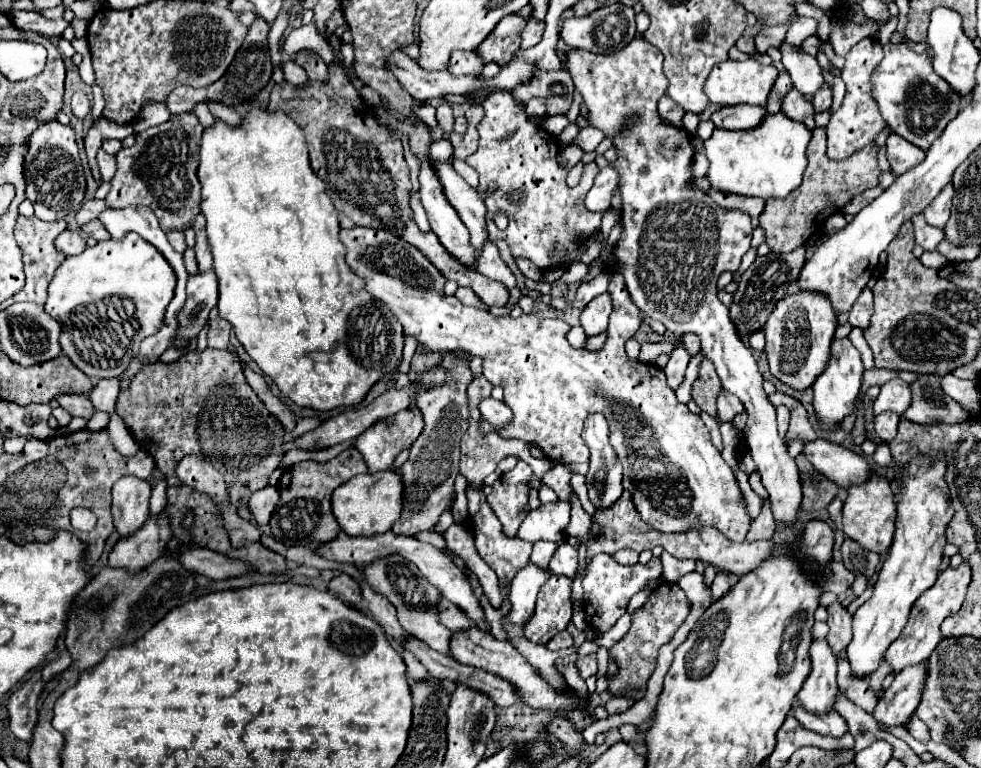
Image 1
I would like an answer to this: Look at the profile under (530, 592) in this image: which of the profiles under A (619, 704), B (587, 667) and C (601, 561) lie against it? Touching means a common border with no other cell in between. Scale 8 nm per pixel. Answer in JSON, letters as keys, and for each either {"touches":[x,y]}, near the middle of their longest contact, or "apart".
{"A":"apart","B":"apart","C":"apart"}

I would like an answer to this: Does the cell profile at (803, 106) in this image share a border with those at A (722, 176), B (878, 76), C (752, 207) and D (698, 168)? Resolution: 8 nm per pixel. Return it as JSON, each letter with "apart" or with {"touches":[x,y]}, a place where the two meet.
{"A":{"touches":[796,121]},"B":"apart","C":"apart","D":"apart"}

